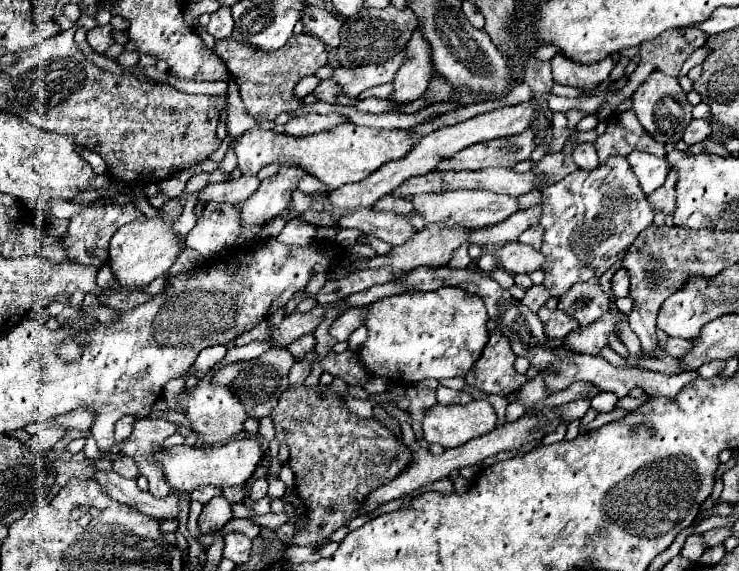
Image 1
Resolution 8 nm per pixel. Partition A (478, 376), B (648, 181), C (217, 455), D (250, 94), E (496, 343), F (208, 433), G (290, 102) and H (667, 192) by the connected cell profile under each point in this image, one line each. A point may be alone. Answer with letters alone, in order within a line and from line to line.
A E
B
C
D G
F
H

